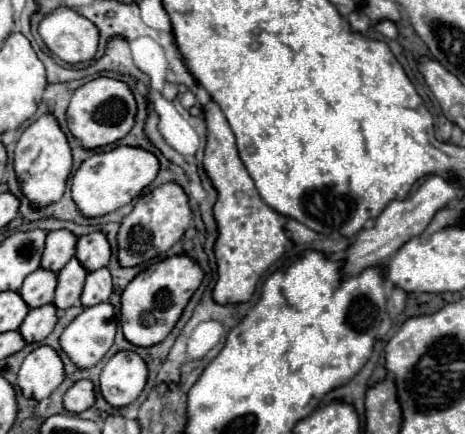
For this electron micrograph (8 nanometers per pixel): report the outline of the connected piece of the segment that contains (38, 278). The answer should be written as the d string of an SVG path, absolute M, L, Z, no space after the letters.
M38 268L36 272L32 272L20 288L20 296L30 308L50 304L54 292L56 292L56 272L46 268Z

